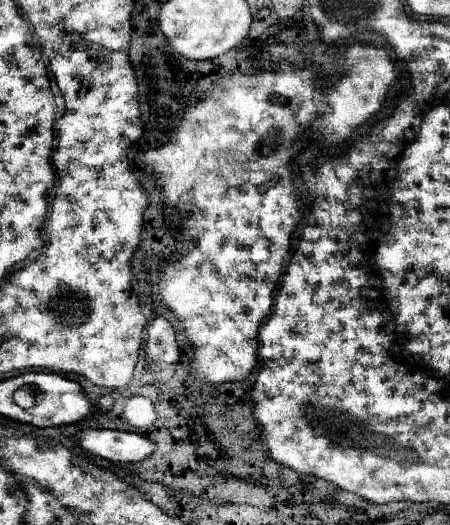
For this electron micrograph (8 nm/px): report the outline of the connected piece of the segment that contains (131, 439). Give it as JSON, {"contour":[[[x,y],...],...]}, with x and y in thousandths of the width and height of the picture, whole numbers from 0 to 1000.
{"contour":[[[178,817],[169,840],[182,855],[249,882],[302,882],[342,859],[342,844],[307,825],[244,817]]]}

